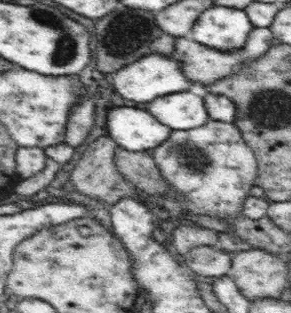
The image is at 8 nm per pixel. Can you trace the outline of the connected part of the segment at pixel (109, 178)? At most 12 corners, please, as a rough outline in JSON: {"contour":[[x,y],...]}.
{"contour":[[109,134],[87,142],[69,188],[113,205],[144,204],[117,171]]}

